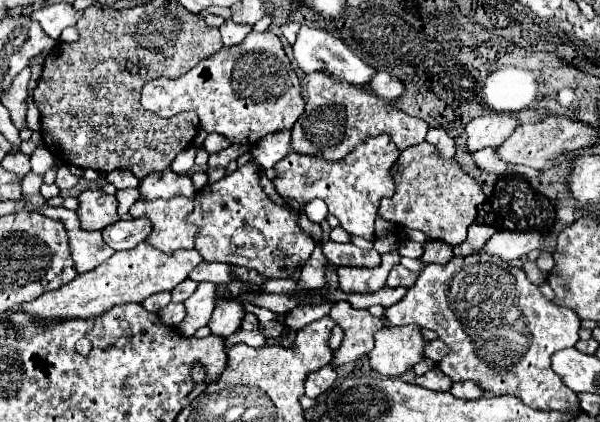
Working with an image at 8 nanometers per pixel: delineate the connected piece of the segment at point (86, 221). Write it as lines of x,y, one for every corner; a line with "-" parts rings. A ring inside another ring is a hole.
101,188
85,190
79,196
77,216
83,230
103,230
105,226
119,220
117,216
117,198
103,192

